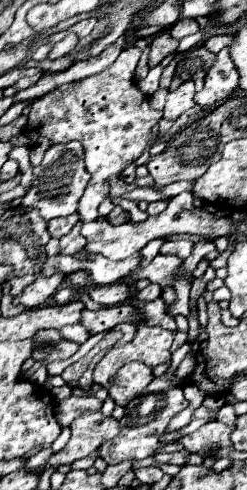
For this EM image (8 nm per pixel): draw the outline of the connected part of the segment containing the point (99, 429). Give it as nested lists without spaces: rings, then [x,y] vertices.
[[[85,410],[71,422],[71,440],[67,442],[67,446],[61,452],[51,454],[47,464],[39,470],[43,472],[47,468],[59,468],[63,464],[71,464],[79,458],[85,458],[93,454],[103,442],[115,438],[115,434],[119,434],[119,424],[113,416],[103,416],[101,412]]]

